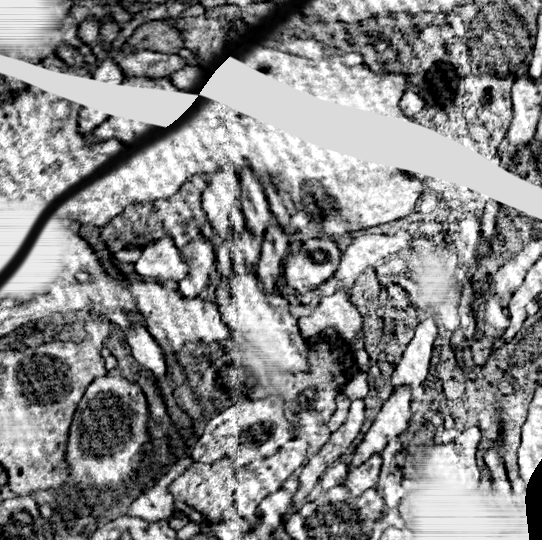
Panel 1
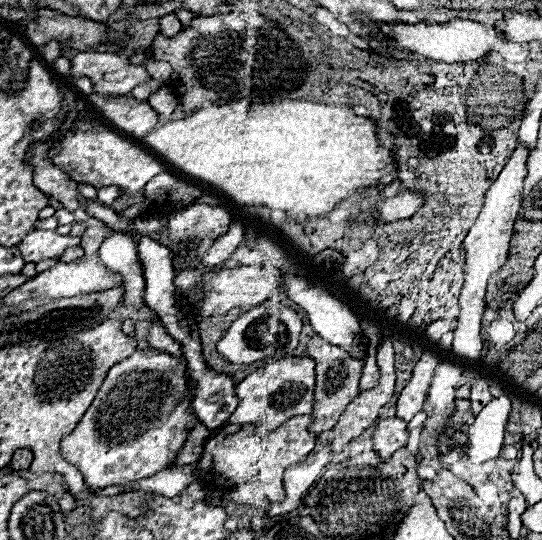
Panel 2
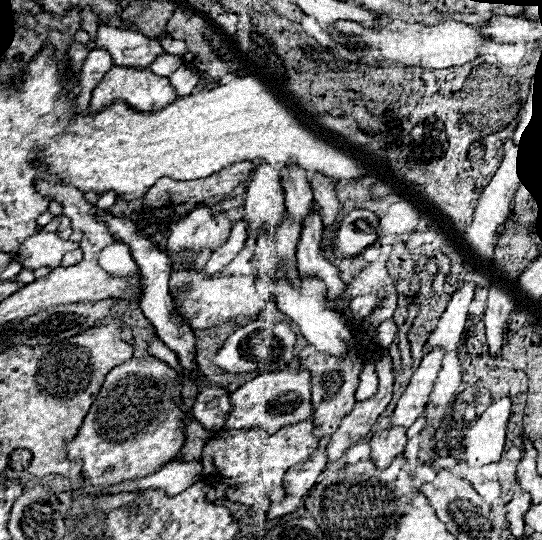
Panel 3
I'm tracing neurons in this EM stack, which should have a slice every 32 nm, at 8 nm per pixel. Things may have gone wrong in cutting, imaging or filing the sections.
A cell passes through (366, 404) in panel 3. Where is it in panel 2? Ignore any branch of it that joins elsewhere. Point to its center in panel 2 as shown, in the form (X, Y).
(358, 416)

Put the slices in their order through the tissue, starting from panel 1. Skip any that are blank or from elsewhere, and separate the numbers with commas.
1, 3, 2

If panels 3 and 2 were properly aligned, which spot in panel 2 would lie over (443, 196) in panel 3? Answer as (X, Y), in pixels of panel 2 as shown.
(456, 186)

